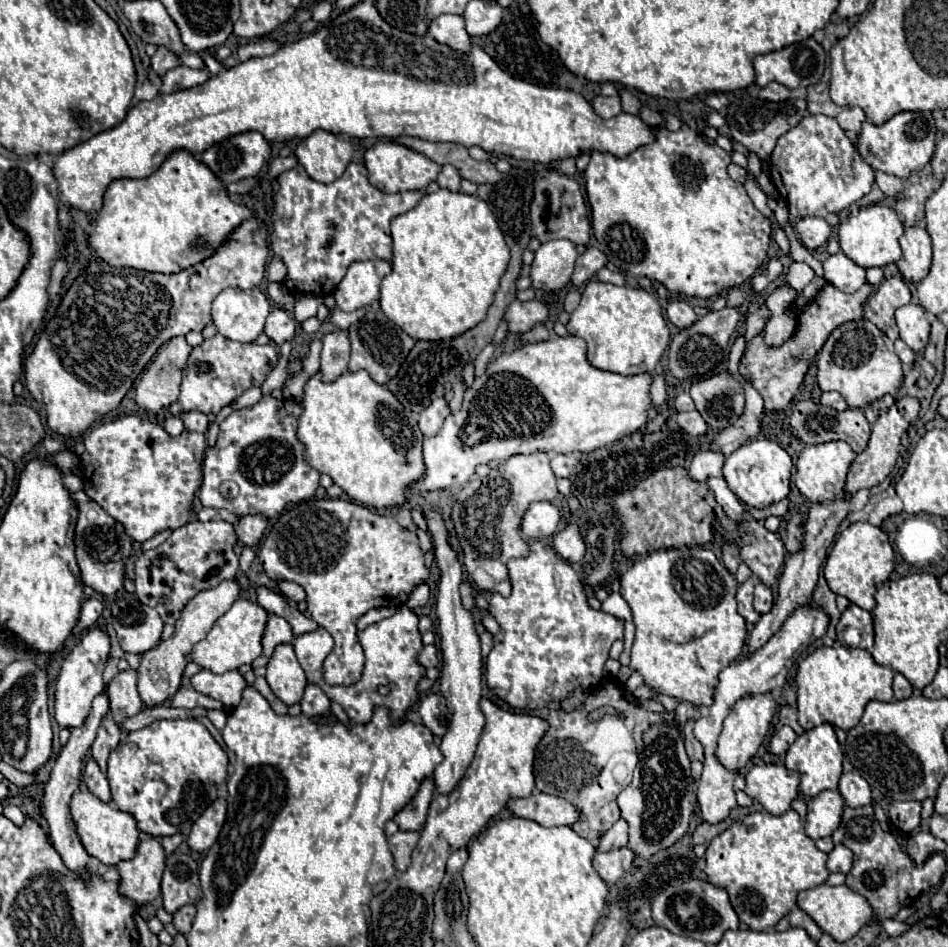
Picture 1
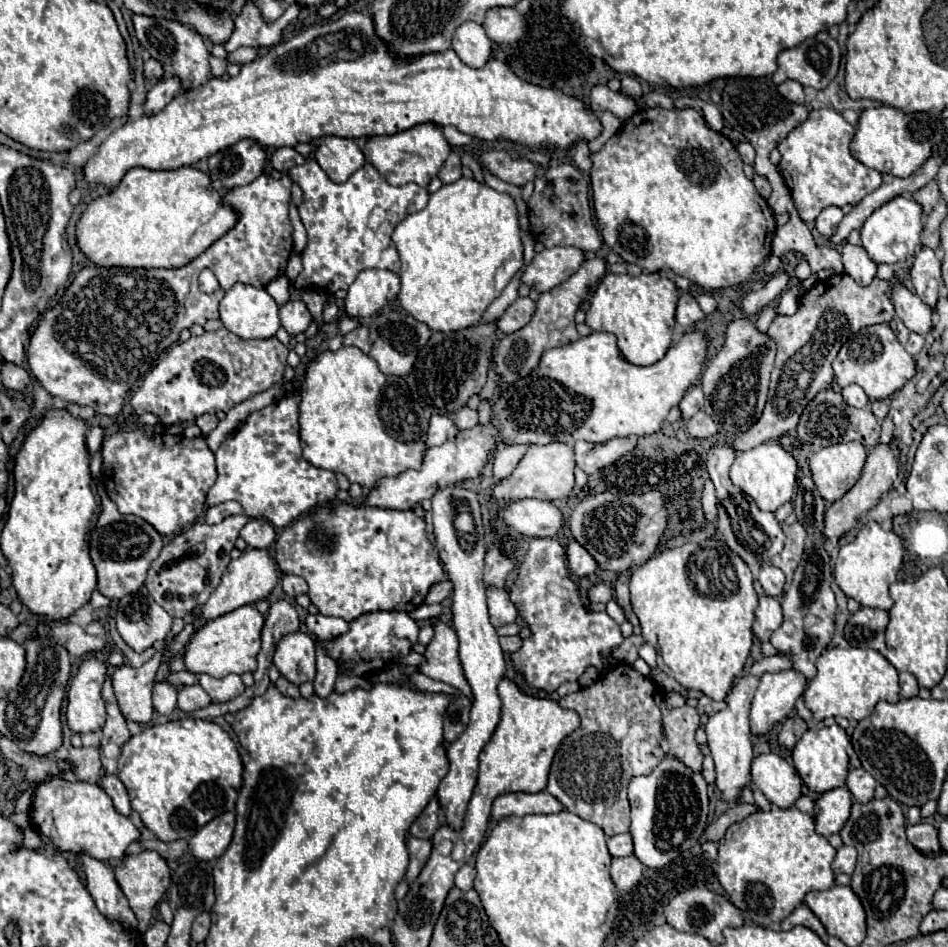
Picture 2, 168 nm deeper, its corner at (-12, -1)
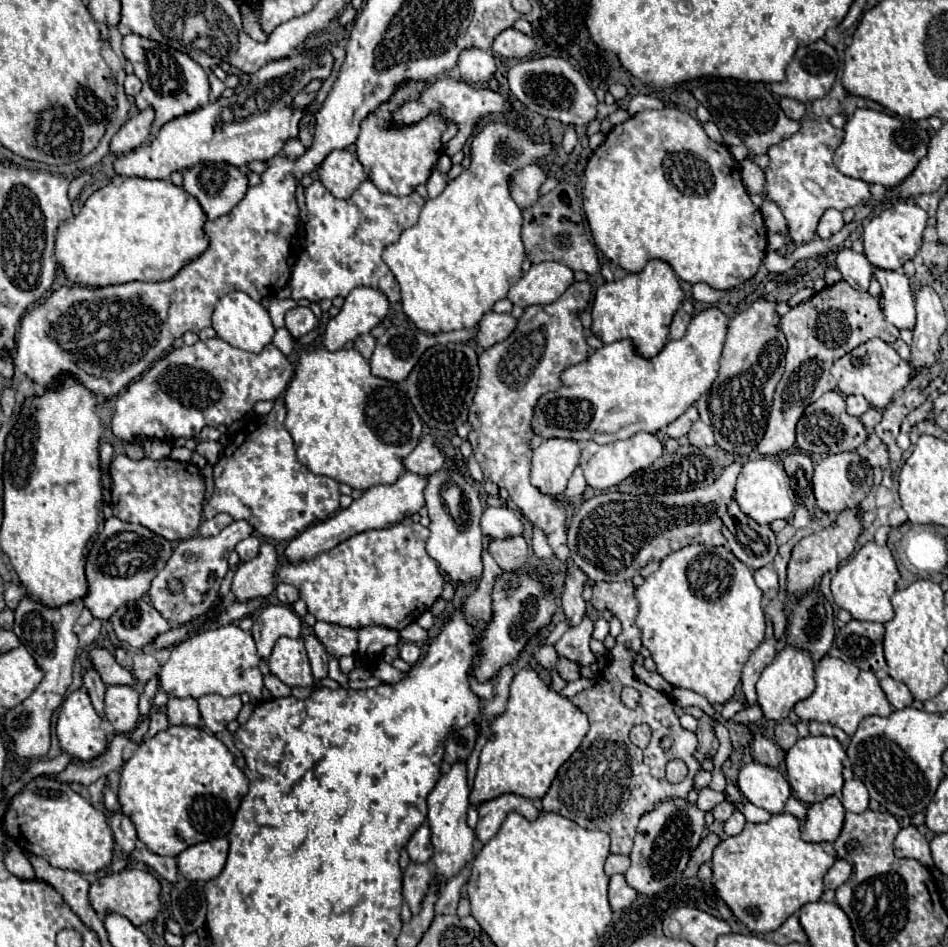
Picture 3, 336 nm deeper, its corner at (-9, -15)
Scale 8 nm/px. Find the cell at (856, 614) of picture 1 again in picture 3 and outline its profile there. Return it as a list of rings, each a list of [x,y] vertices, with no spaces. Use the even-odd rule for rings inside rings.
[[[851,620],[839,628],[835,644],[851,664],[881,676],[887,670],[883,658],[883,634],[885,628],[879,622]]]

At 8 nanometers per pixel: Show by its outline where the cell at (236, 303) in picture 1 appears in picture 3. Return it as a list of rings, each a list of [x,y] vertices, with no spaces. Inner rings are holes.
[[[239,290],[225,294],[217,302],[211,326],[215,328],[215,332],[217,332],[217,336],[221,340],[225,340],[227,344],[231,344],[235,348],[247,350],[247,352],[261,352],[263,346],[267,346],[271,342],[273,334],[275,334],[275,328],[271,324],[269,312],[259,302],[255,302],[249,294],[239,292]]]

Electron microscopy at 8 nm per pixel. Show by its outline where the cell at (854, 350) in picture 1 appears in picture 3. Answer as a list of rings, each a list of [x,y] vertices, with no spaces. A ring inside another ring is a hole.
[[[873,338],[873,340],[857,346],[849,354],[845,354],[843,358],[835,360],[835,364],[831,368],[831,374],[837,378],[841,394],[845,394],[845,396],[861,394],[861,396],[865,396],[865,400],[873,408],[883,410],[891,402],[893,394],[907,386],[907,382],[913,376],[913,368],[887,342],[883,342],[879,338]]]

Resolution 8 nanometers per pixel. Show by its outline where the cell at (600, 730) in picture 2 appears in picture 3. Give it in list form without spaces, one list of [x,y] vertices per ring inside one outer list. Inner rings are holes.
[[[597,582],[593,586],[591,604],[593,608],[609,608],[623,624],[623,630],[615,638],[615,646],[609,650],[609,664],[597,678],[597,684],[573,696],[575,704],[587,712],[591,730],[583,738],[579,750],[559,768],[557,778],[543,796],[543,810],[559,812],[587,830],[607,832],[611,836],[611,854],[631,854],[641,816],[655,810],[663,802],[685,798],[693,790],[693,776],[701,768],[695,760],[697,736],[681,728],[679,716],[673,710],[673,700],[667,694],[649,688],[633,674],[635,658],[643,648],[641,632],[635,624],[639,602],[635,598],[633,582]],[[625,642],[631,646],[625,648]],[[625,686],[641,688],[641,704],[637,708],[627,708],[619,700],[619,692]],[[637,724],[647,724],[651,728],[651,742],[645,750],[629,742],[629,730]],[[665,734],[675,740],[671,752],[663,752],[659,748],[659,740]],[[675,758],[681,758],[689,768],[687,778],[679,784],[671,784],[665,778],[665,766]]]

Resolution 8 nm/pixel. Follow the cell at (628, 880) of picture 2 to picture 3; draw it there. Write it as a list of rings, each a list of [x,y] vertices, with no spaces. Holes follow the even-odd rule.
[[[615,874],[609,880],[609,904],[613,910],[627,908],[637,898],[637,892],[623,880],[623,874]]]

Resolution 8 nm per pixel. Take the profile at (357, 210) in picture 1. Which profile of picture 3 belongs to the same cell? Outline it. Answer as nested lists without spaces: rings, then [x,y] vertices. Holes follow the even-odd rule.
[[[315,180],[305,188],[305,204],[309,210],[309,220],[305,224],[307,246],[289,280],[293,300],[307,298],[319,302],[323,298],[345,298],[353,288],[367,286],[381,290],[391,304],[399,302],[399,284],[381,254],[389,244],[399,240],[403,230],[417,224],[425,198],[417,192],[403,198],[383,194],[371,180],[365,180],[351,198],[339,200]]]

